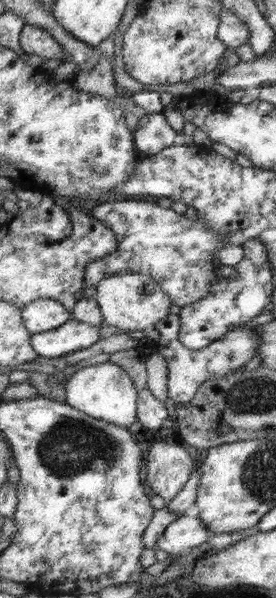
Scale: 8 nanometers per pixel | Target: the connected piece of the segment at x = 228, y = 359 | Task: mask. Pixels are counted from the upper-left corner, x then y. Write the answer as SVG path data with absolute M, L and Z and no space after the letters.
M169 313L163 320L156 324L155 328L159 332L159 338L150 340L144 345L139 345L138 349L141 356L145 359L150 354L161 354L166 361L168 368L167 393L170 404L188 404L195 398L199 387L205 384L214 376L225 376L232 372L237 372L243 368L253 356L258 355L258 346L260 345L260 336L254 328L233 329L227 332L219 340L213 341L210 346L201 350L195 350L184 345L180 341L180 316Z

